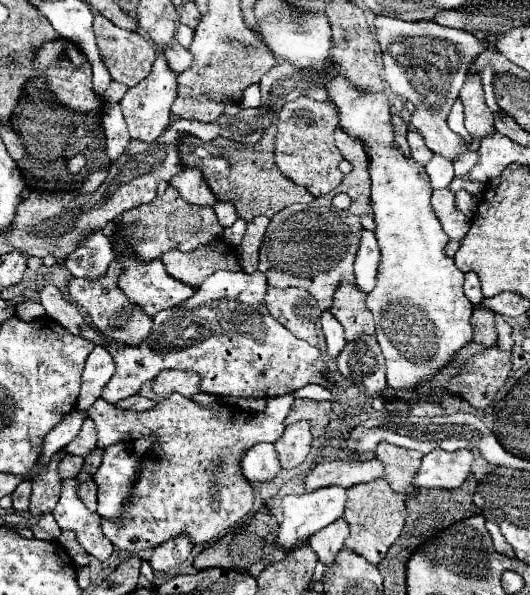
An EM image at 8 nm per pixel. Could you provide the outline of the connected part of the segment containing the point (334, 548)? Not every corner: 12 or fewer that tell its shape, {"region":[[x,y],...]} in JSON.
{"region":[[341,518],[309,538],[321,564],[333,566],[349,526]]}

